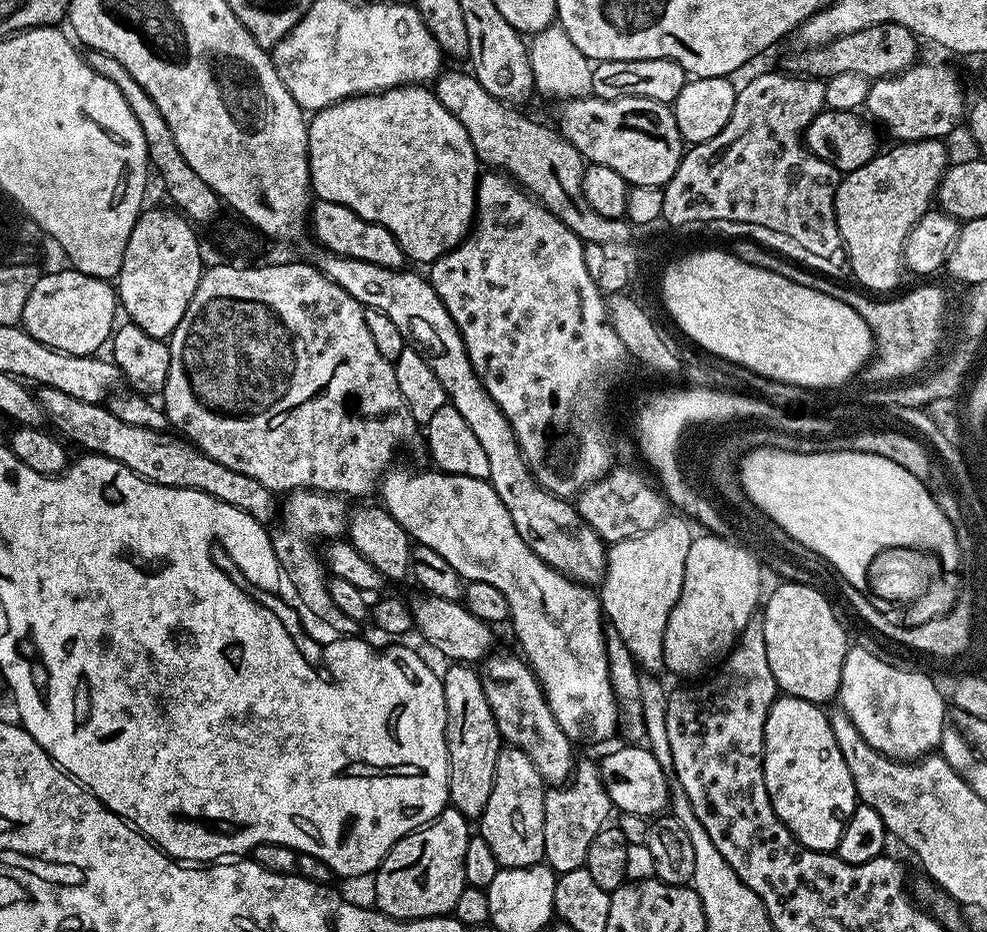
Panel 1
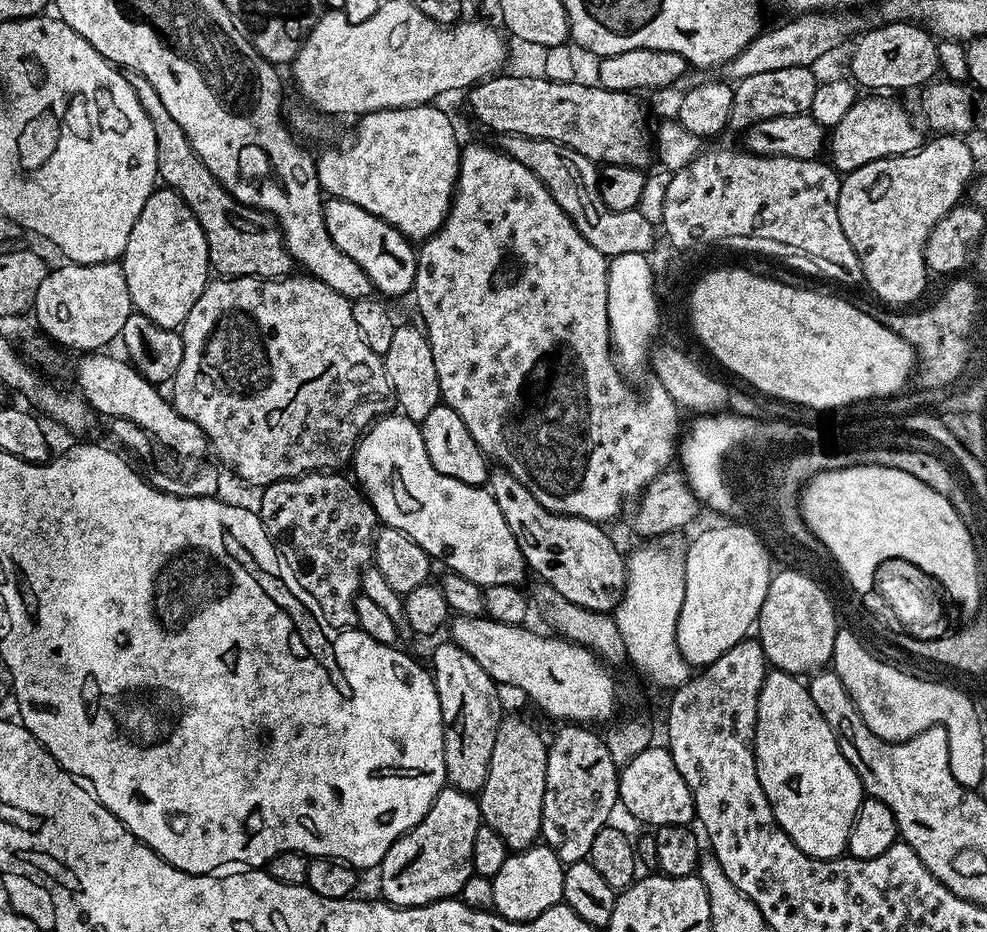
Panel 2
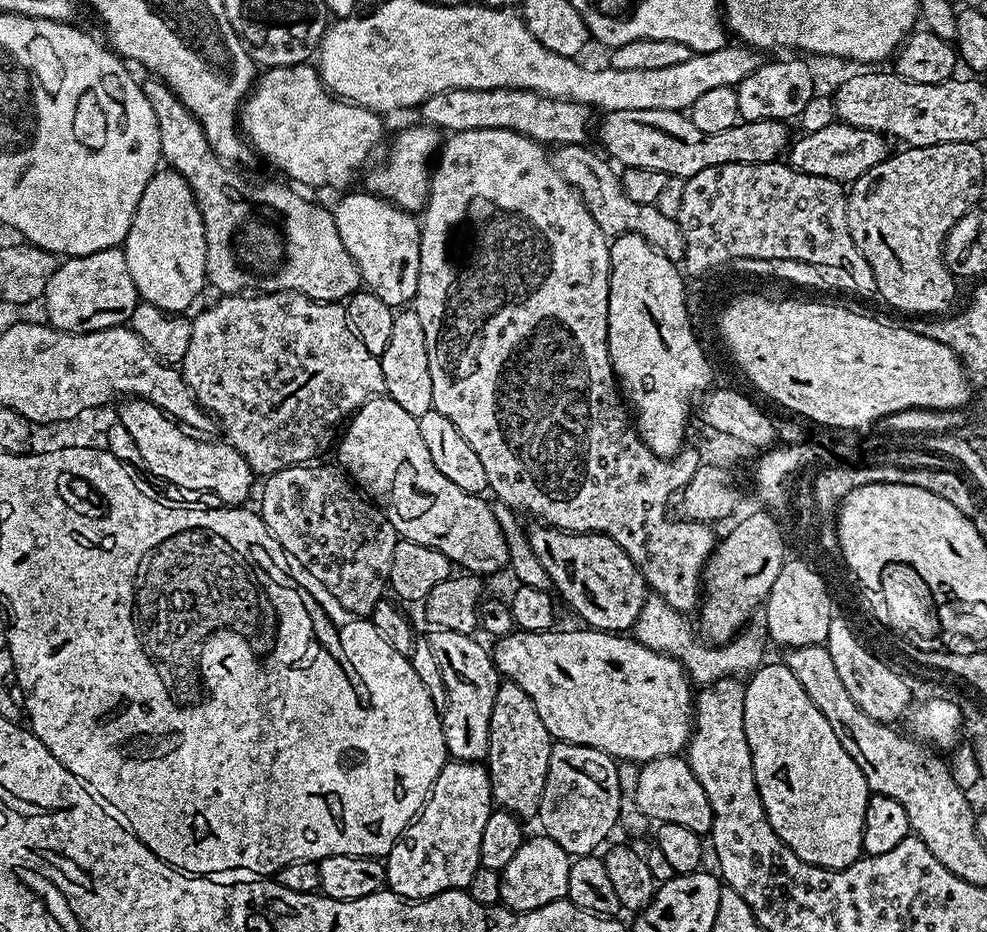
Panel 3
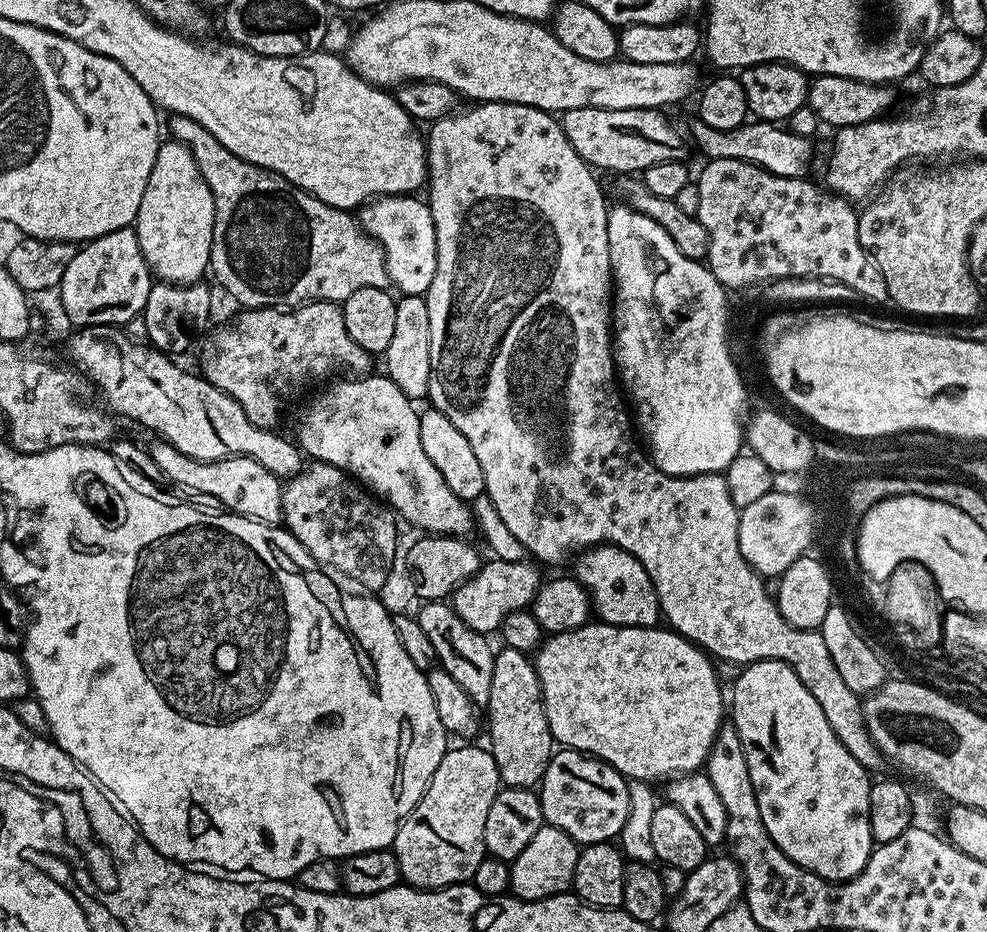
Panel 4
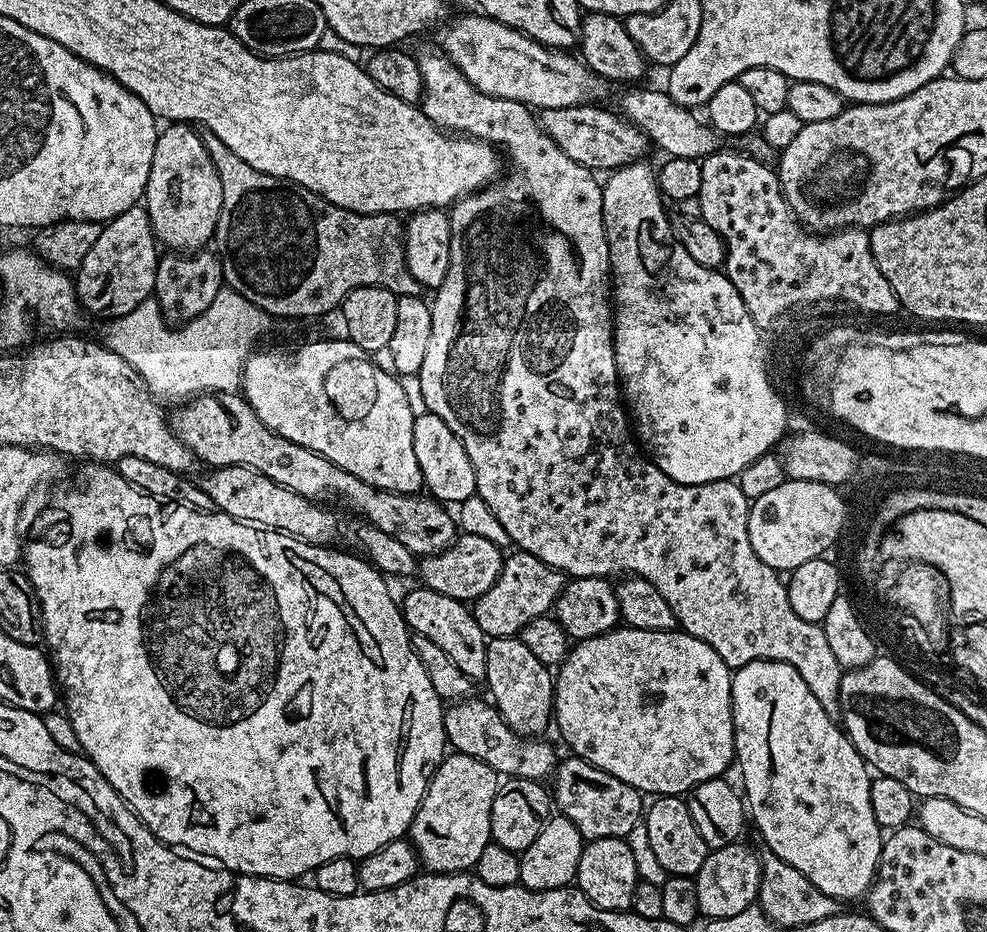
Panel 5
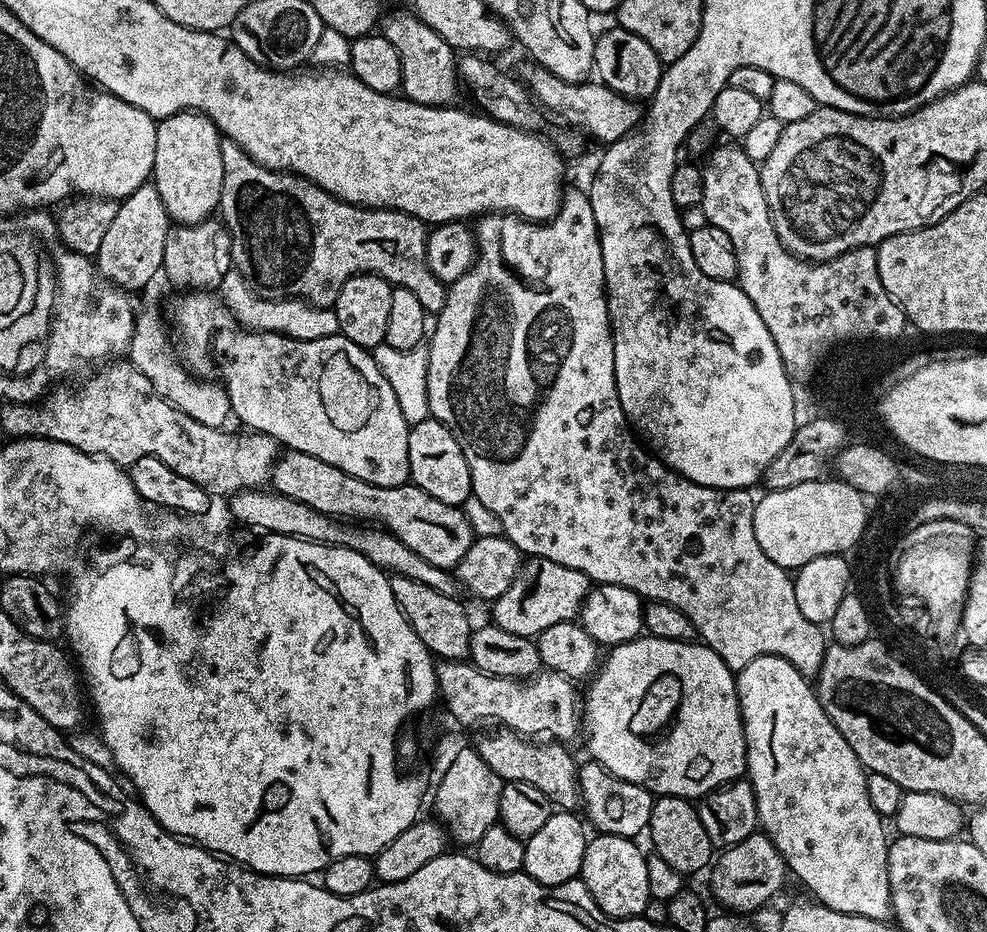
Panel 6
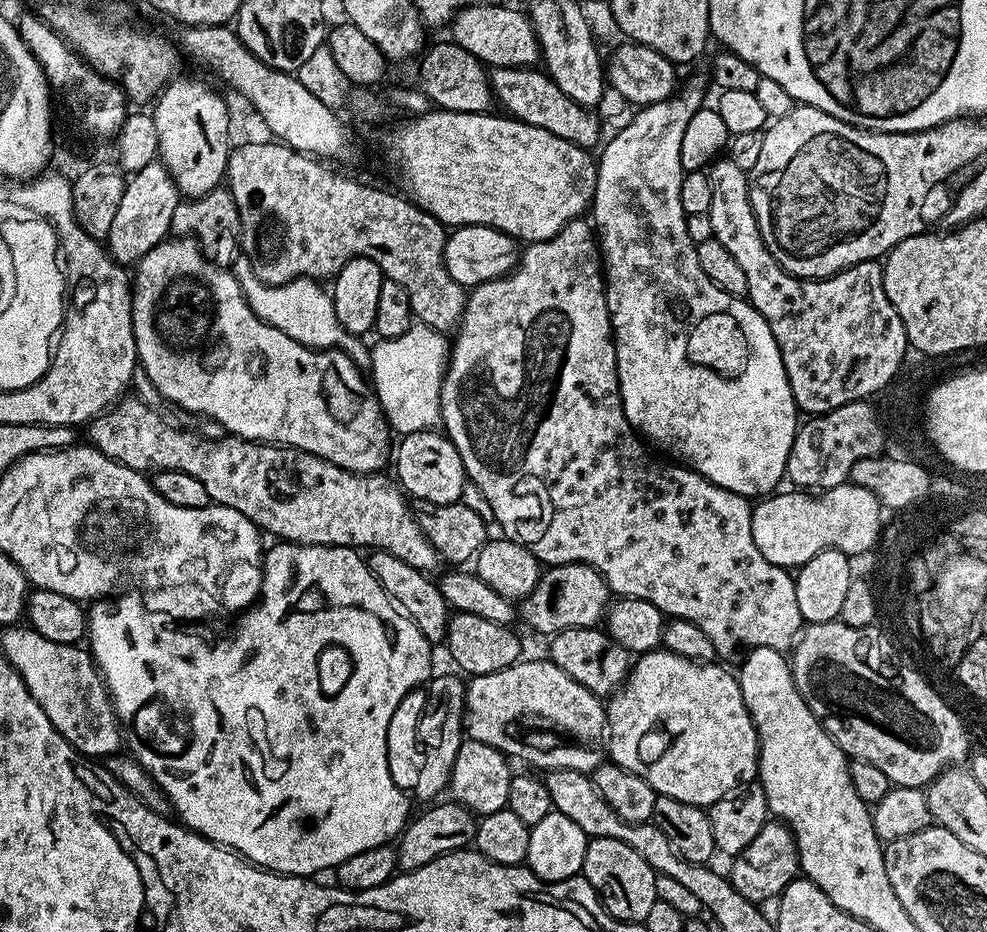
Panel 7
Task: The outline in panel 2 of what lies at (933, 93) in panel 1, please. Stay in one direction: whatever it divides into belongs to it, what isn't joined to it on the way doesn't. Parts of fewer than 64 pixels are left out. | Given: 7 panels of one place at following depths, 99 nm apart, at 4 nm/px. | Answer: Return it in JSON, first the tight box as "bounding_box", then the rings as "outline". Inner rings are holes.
{"bounding_box":[826,94,922,174],"outline":[[[884,94],[865,96],[868,96],[865,100],[864,97],[856,99],[854,106],[842,114],[842,122],[832,127],[826,140],[827,159],[841,174],[858,170],[858,166],[866,166],[866,162],[878,162],[882,158],[917,152],[922,143],[911,114],[898,101],[887,100]]]}

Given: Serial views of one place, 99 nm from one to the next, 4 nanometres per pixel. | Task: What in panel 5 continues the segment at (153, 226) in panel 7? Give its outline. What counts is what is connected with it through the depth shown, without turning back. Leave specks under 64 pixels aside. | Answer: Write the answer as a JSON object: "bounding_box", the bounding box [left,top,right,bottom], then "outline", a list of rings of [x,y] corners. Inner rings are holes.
{"bounding_box":[74,206,158,318],"outline":[[[137,206],[107,221],[100,229],[98,242],[94,242],[94,247],[87,252],[86,258],[82,258],[79,268],[74,272],[76,297],[80,300],[81,309],[85,313],[93,312],[96,316],[104,316],[103,318],[115,318],[130,314],[130,310],[134,310],[138,302],[149,299],[156,290],[154,286],[158,259],[156,248],[158,249],[158,241],[147,208]]]}

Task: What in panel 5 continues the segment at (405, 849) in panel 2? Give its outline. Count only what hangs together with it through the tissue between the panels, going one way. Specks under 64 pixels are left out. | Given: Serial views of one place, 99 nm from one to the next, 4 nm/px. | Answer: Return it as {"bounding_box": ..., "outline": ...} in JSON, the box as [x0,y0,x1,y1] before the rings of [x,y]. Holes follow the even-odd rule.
{"bounding_box":[410,752,498,873],"outline":[[[461,752],[445,755],[435,774],[428,782],[428,789],[412,819],[410,843],[416,849],[419,863],[429,873],[468,872],[475,869],[482,850],[490,843],[490,806],[494,806],[494,794],[498,787],[498,774],[486,762],[470,758]]]}

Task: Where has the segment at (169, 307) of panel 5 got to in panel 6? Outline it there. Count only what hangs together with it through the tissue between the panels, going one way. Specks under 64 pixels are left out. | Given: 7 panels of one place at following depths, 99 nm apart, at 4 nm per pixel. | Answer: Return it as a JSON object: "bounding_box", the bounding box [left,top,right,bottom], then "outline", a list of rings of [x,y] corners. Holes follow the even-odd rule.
{"bounding_box":[162,218,233,292],"outline":[[[209,218],[197,224],[176,224],[166,234],[166,250],[162,250],[163,279],[168,279],[176,290],[206,292],[219,289],[224,275],[233,271],[232,235],[224,221]]]}

